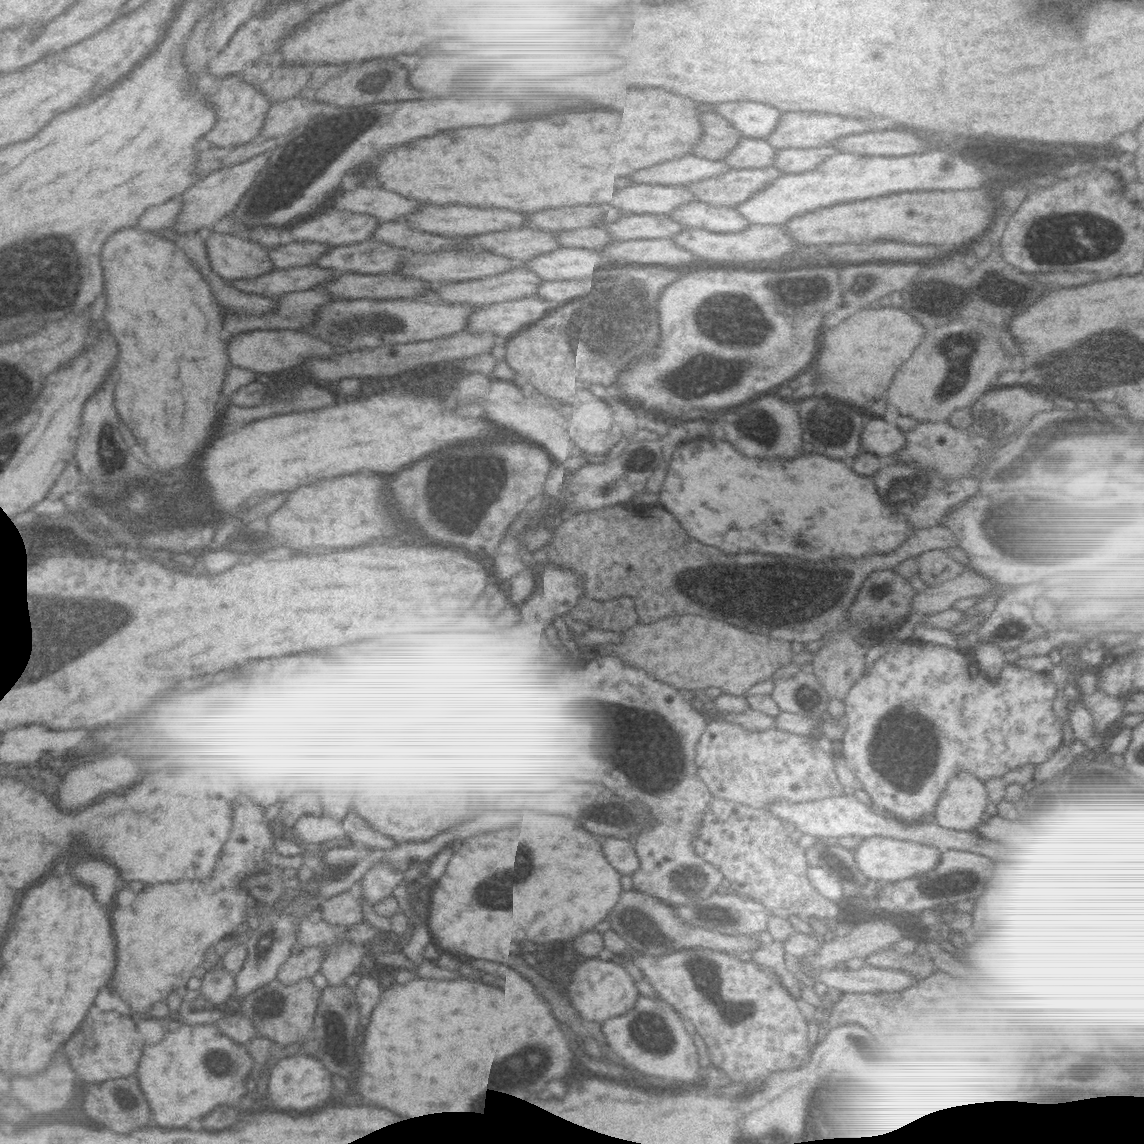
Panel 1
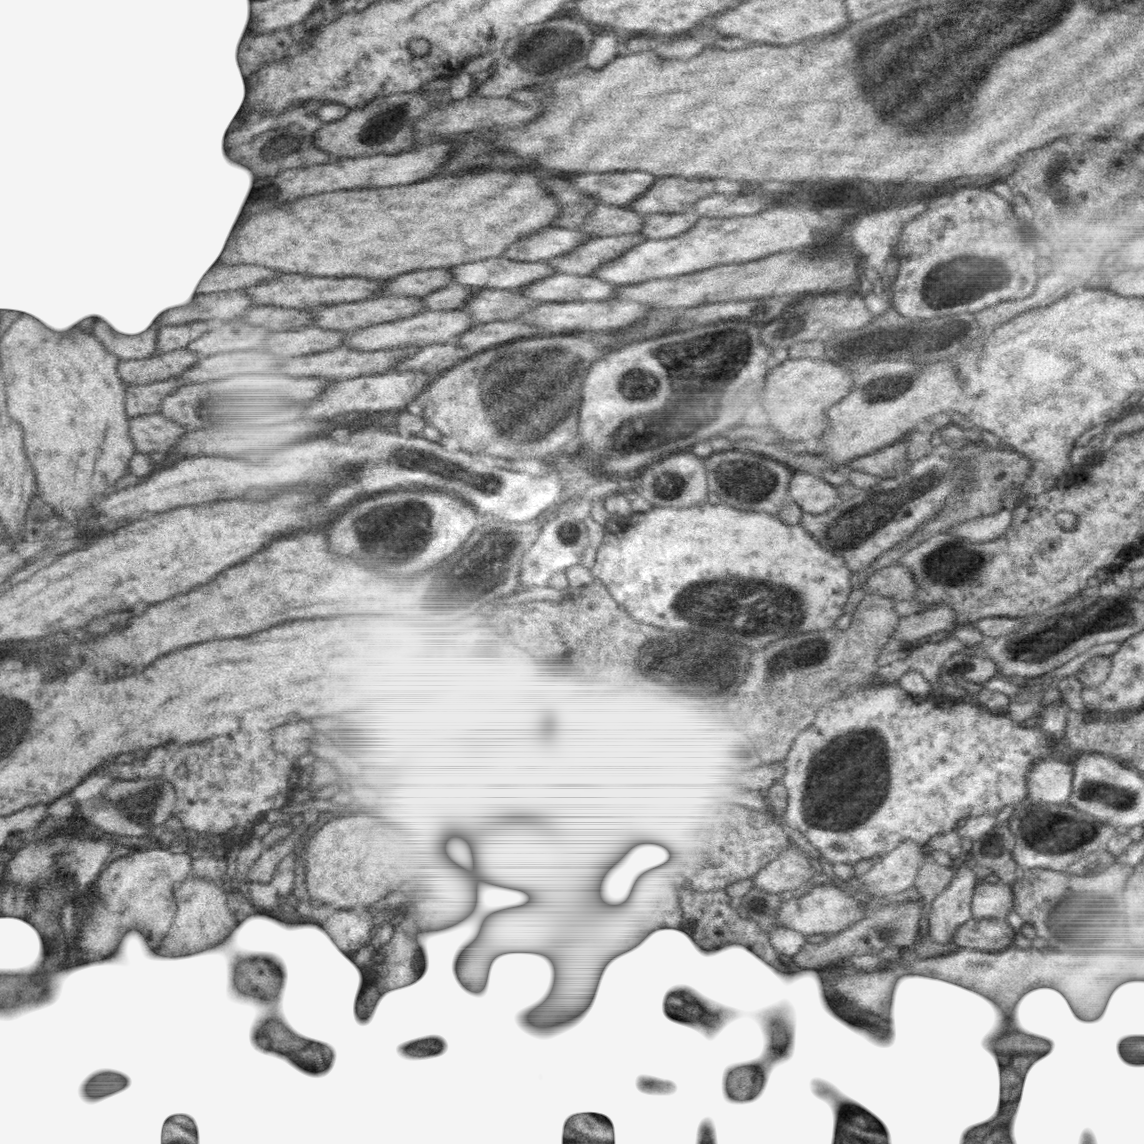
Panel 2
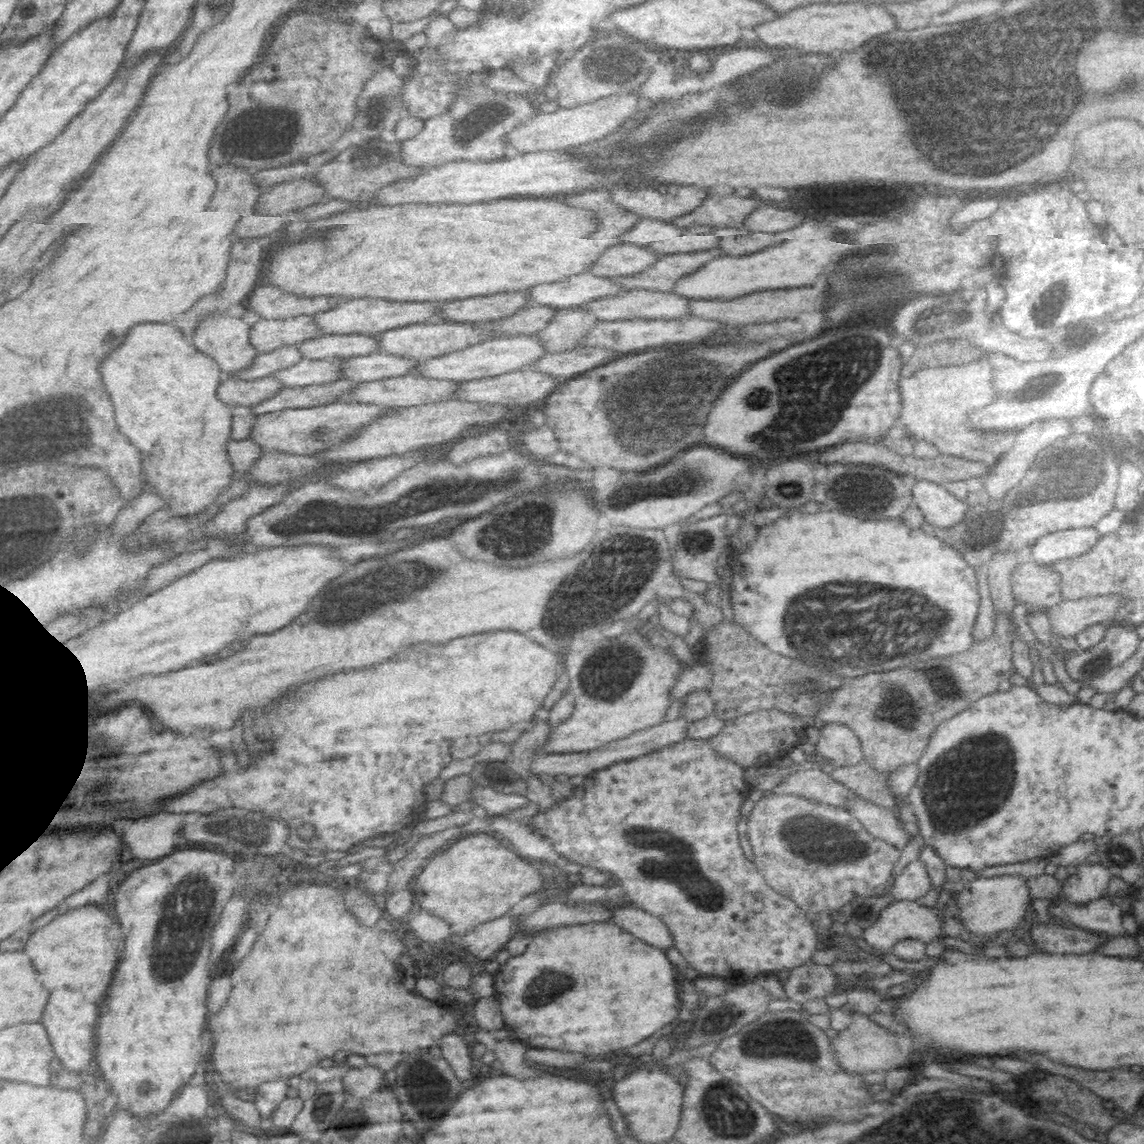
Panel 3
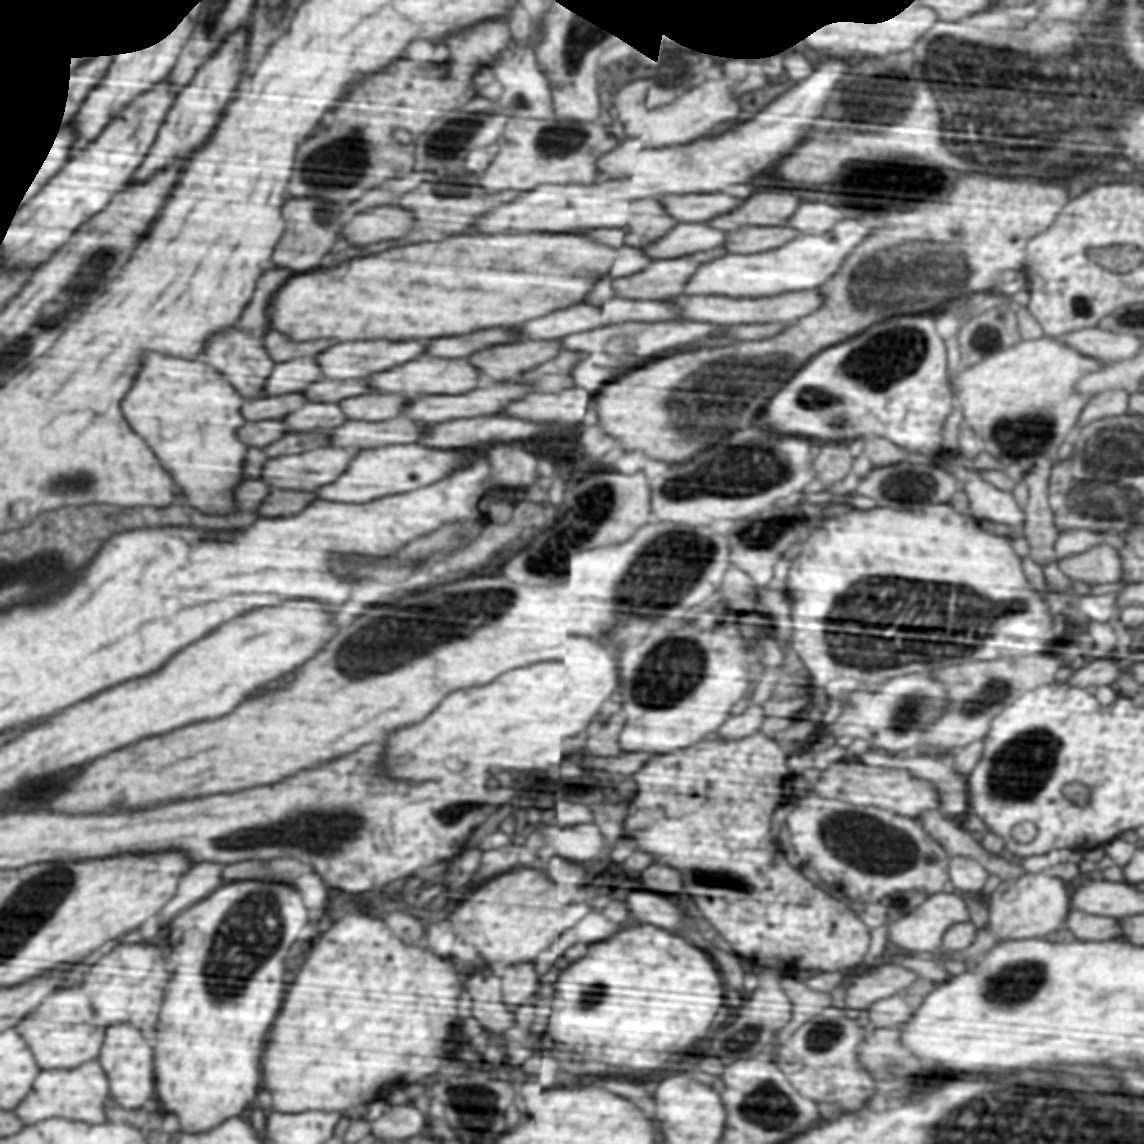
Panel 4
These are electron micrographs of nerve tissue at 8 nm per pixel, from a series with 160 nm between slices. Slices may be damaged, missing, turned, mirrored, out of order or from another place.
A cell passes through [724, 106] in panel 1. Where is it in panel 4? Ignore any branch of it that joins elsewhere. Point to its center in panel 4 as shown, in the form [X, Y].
[687, 209]

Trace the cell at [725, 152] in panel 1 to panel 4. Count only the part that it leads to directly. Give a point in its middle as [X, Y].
[648, 220]

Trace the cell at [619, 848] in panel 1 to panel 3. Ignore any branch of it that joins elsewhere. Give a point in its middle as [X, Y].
[633, 920]

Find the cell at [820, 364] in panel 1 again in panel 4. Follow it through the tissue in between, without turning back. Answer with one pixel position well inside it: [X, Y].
[1021, 403]

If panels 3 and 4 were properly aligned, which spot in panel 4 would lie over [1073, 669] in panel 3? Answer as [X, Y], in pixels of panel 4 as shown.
[1116, 663]

